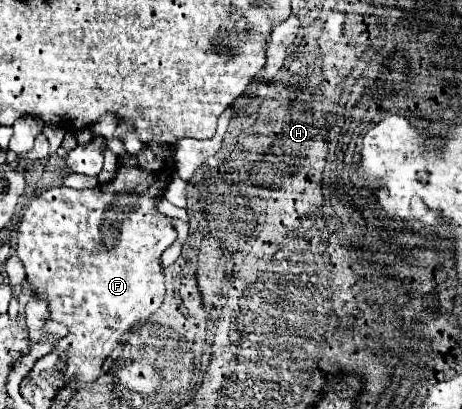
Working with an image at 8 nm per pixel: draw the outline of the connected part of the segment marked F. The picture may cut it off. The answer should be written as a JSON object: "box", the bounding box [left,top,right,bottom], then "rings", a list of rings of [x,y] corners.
{"box":[17,143,177,385],"rings":[[[145,143],[137,155],[119,155],[119,169],[113,181],[85,191],[65,186],[52,188],[37,195],[25,209],[17,255],[25,265],[31,291],[47,299],[51,315],[57,319],[63,317],[69,327],[69,335],[55,345],[61,351],[61,359],[67,361],[65,381],[75,377],[79,385],[93,383],[109,353],[137,329],[141,319],[147,319],[161,307],[165,297],[161,255],[173,245],[177,233],[173,219],[157,209],[157,197],[163,195],[173,171],[173,147],[169,143]]]}

